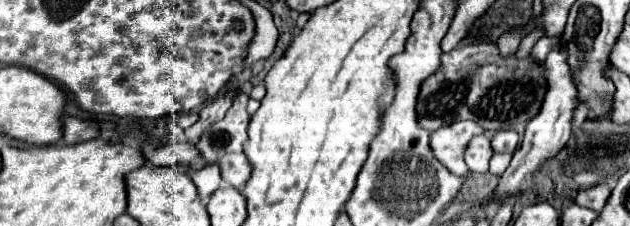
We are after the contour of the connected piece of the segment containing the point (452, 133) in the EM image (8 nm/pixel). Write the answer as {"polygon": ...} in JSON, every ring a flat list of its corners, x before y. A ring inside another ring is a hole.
{"polygon":[[461,120,451,126,439,128,431,134,431,152,445,168,449,168,451,174,463,176,469,170,463,162,463,150,467,142,477,134,483,134,483,128,479,128,471,120]]}

